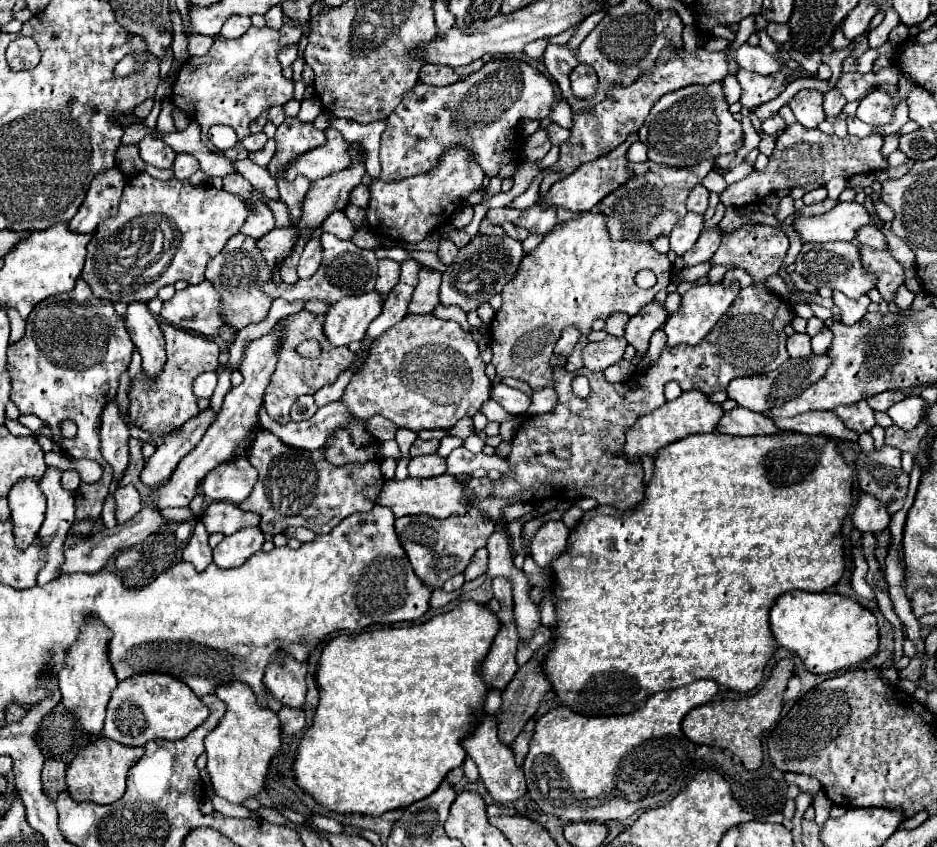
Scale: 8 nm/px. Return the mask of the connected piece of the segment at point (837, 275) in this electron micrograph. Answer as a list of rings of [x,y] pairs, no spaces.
[[[842,241],[804,243],[794,265],[796,265],[796,271],[814,287],[818,287],[818,289],[830,287],[830,289],[842,291],[850,299],[866,295],[870,289],[876,287],[876,275],[870,273],[866,267],[862,267],[860,249],[854,243],[842,243]]]

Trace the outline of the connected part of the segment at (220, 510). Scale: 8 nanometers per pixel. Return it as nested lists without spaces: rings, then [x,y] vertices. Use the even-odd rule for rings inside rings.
[[[216,501],[212,503],[204,517],[202,523],[206,525],[208,533],[224,533],[224,535],[232,535],[236,531],[240,531],[242,527],[256,527],[260,523],[260,517],[248,511],[242,511],[240,507],[232,505],[232,503],[224,503],[224,501]]]

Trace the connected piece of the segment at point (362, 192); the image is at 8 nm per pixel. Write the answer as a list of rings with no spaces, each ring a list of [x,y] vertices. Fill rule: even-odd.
[[[356,185],[352,191],[350,191],[350,203],[356,205],[356,207],[368,207],[368,201],[370,201],[370,191],[366,185]]]

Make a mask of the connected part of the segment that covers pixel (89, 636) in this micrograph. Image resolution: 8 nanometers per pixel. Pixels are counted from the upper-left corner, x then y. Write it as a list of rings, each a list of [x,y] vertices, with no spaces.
[[[96,617],[84,619],[84,627],[80,627],[80,635],[78,635],[76,643],[70,647],[68,657],[64,661],[64,669],[58,675],[62,703],[66,705],[68,711],[72,711],[80,717],[84,731],[88,731],[92,735],[98,735],[102,731],[110,693],[118,685],[118,679],[112,671],[112,663],[108,659],[110,639],[112,639],[112,633],[108,631],[108,627],[104,627],[104,623],[100,623],[100,619],[96,619]]]

